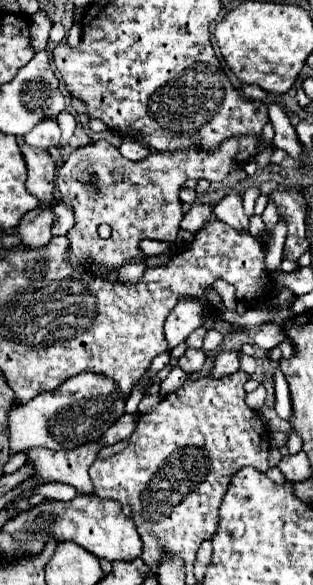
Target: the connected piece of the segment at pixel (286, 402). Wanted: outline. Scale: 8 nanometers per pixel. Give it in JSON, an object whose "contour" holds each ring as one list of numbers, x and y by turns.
{"contour":[[275,370,275,412,279,418,289,420,293,410,291,410,291,400,289,400,289,388,287,388,287,380,281,374,281,370]]}

